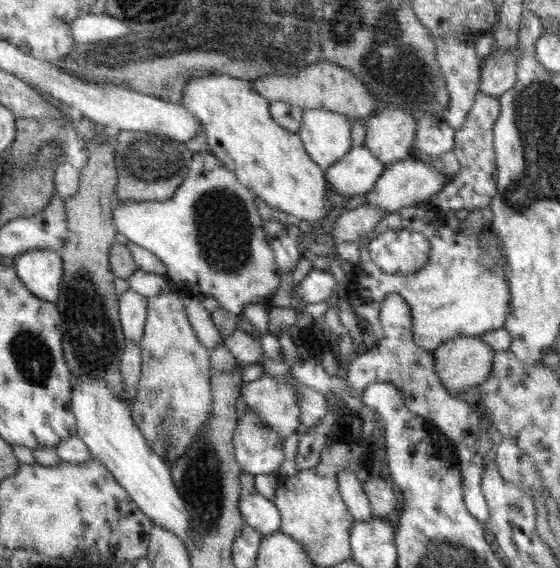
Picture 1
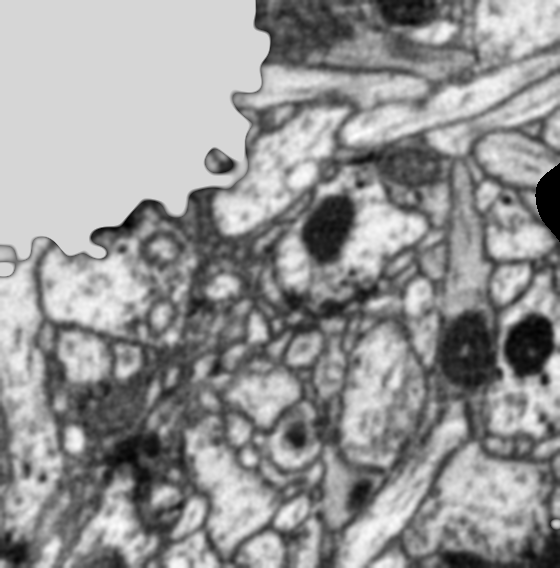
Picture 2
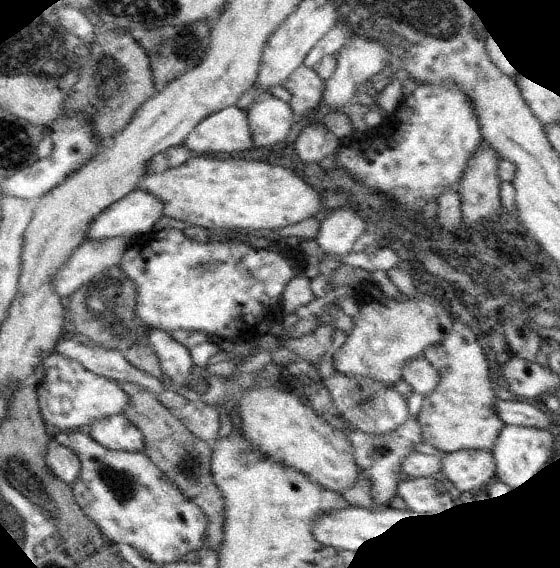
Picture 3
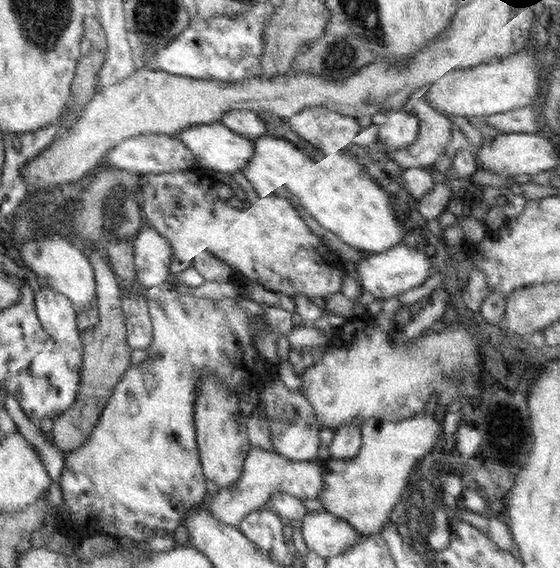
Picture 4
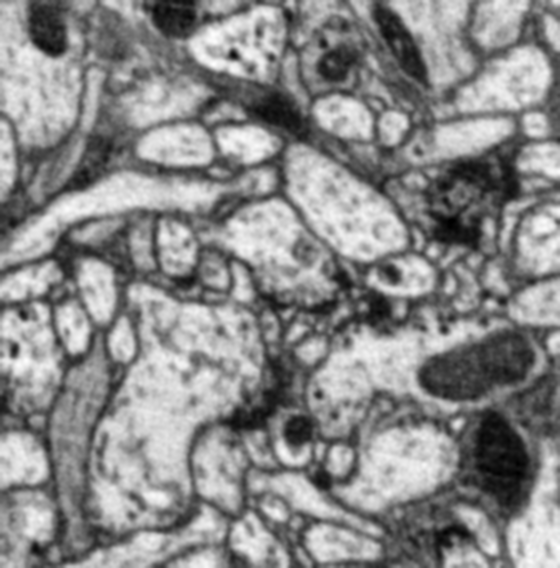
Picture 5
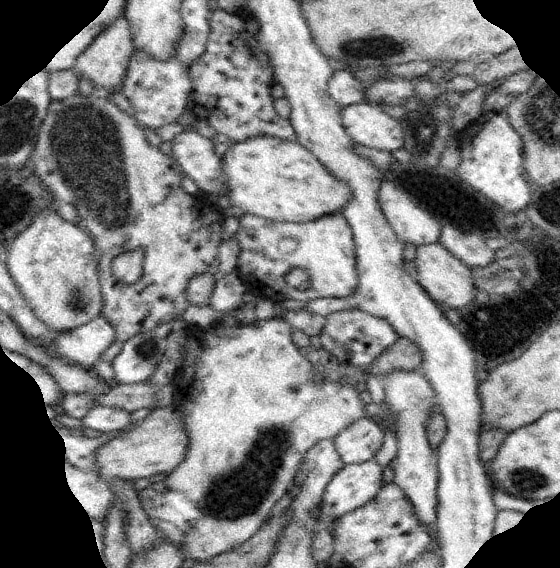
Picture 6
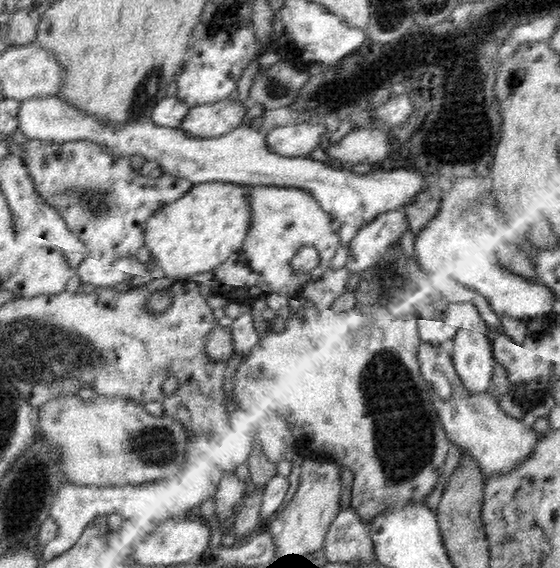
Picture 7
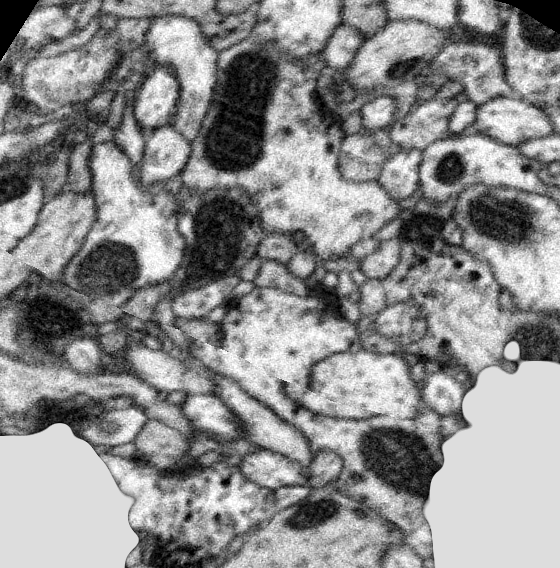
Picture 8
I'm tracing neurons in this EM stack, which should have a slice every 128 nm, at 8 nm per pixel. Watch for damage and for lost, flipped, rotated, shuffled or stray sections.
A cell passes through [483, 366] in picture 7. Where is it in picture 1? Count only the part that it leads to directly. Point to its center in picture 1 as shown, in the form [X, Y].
[41, 270]

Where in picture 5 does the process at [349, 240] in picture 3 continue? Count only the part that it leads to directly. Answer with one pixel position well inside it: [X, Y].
[410, 276]

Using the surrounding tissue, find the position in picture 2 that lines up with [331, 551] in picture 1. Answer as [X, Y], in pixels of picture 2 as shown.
[228, 551]

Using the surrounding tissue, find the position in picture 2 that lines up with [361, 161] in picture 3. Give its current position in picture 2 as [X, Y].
[138, 242]

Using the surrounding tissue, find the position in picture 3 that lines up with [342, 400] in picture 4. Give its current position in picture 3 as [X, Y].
[399, 346]

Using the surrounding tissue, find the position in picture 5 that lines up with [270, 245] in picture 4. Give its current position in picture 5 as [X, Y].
[259, 253]

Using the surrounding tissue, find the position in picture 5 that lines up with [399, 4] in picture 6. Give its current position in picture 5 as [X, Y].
[437, 23]

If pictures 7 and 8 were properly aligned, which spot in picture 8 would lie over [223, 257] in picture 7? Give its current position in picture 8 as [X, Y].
[341, 351]

